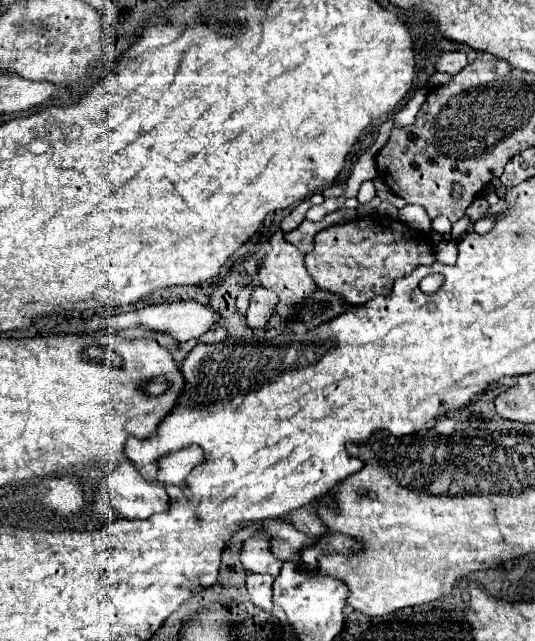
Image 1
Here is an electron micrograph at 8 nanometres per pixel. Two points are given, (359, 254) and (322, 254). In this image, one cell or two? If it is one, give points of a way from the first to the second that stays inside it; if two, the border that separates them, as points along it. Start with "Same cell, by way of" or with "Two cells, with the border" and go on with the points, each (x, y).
Same cell, by way of (341, 248)

